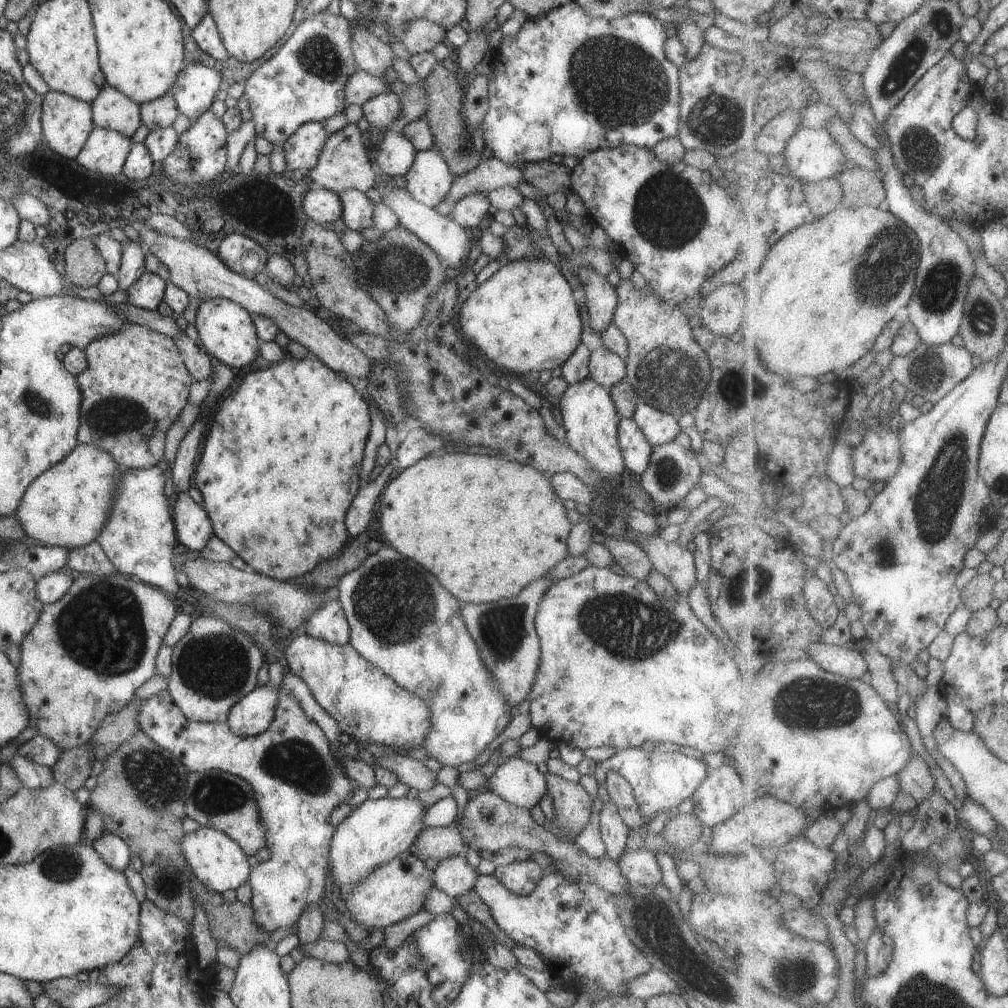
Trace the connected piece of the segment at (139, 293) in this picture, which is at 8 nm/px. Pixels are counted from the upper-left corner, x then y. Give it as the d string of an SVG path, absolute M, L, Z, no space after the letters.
M144 272L127 288L127 302L139 309L156 311L163 301L167 282L154 273Z

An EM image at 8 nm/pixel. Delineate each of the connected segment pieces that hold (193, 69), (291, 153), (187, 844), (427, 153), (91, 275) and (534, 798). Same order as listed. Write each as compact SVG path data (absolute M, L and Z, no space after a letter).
M188 64L178 73L170 94L179 112L193 122L210 110L223 79L215 68Z
M321 122L303 124L283 144L287 168L311 171L316 166L329 135Z
M199 827L198 830L188 832L181 840L181 849L188 868L206 888L223 894L226 891L235 891L249 879L251 868L247 854L240 845L224 832L210 828Z
M434 148L417 151L405 177L410 196L431 209L445 199L456 178L442 155Z
M91 238L73 240L65 251L65 277L70 284L95 286L108 272L105 260Z
M510 757L487 780L486 788L514 806L530 810L547 794L547 782L535 764Z

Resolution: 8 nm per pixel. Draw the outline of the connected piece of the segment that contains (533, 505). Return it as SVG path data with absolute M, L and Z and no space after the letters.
M447 449L447 453L443 456L428 455L421 458L412 466L404 469L396 479L390 480L380 495L377 514L380 518L382 534L384 534L382 540L385 544L392 545L406 558L415 560L428 572L432 572L440 580L440 584L450 594L456 596L461 603L478 604L516 596L533 580L548 576L554 566L569 555L567 538L574 525L568 519L566 509L564 500L554 492L549 475L540 472L537 468L517 463L512 459L502 458L502 456L477 455L462 449Z

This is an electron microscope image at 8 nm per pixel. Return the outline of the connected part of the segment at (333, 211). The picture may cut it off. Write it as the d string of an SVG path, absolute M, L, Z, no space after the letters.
M314 186L304 195L303 209L309 219L320 224L333 224L343 215L340 197L335 192L318 186Z

